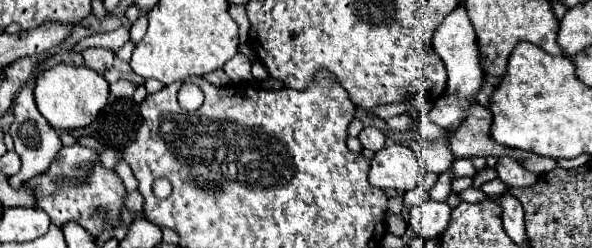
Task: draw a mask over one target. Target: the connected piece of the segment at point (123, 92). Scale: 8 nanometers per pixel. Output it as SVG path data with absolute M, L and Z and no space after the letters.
M117 80L115 84L109 86L109 90L111 90L113 96L133 96L135 88L137 88L137 84L127 82L127 80Z

